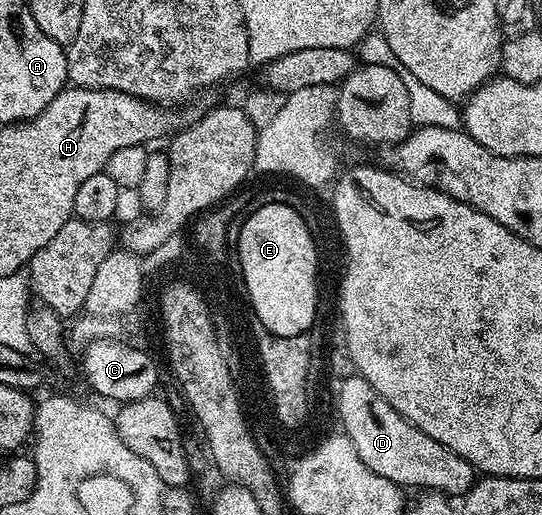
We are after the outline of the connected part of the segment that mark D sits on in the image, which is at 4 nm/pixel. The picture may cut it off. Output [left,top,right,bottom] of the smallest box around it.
[336,373,478,497]

